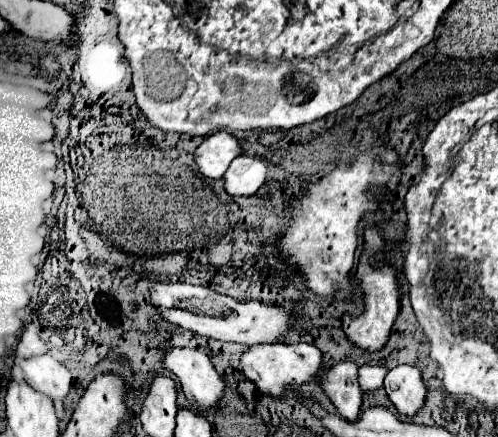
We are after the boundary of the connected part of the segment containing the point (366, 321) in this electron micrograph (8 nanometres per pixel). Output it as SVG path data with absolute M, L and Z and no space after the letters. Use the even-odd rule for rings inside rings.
M367 227L365 229L365 247L367 251L361 257L359 269L357 269L357 279L361 283L363 295L365 295L365 311L357 317L353 315L343 315L341 317L341 329L345 333L345 337L359 349L367 351L367 353L375 353L379 349L385 347L389 335L391 335L391 327L395 321L395 315L399 311L399 297L397 297L397 281L395 281L395 273L389 265L383 267L373 267L369 263L369 253L377 253L383 247L383 239L381 233L375 227Z

